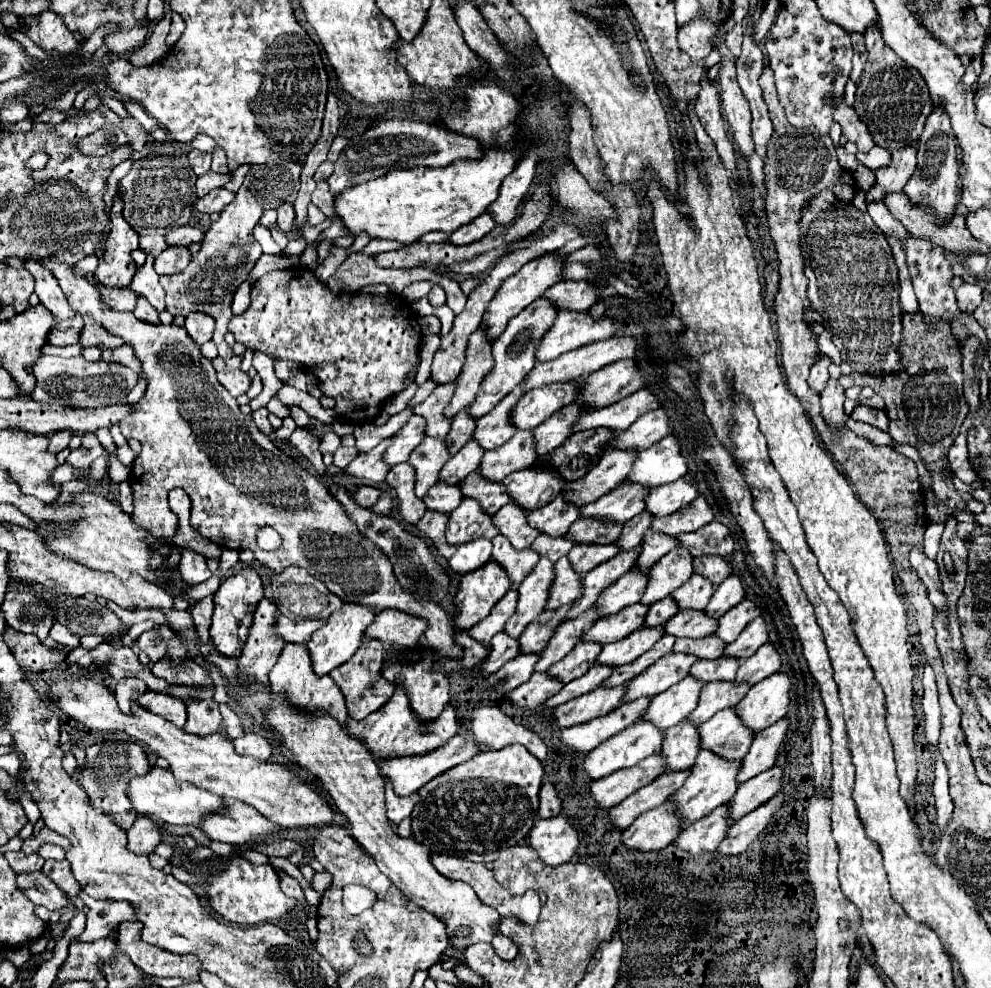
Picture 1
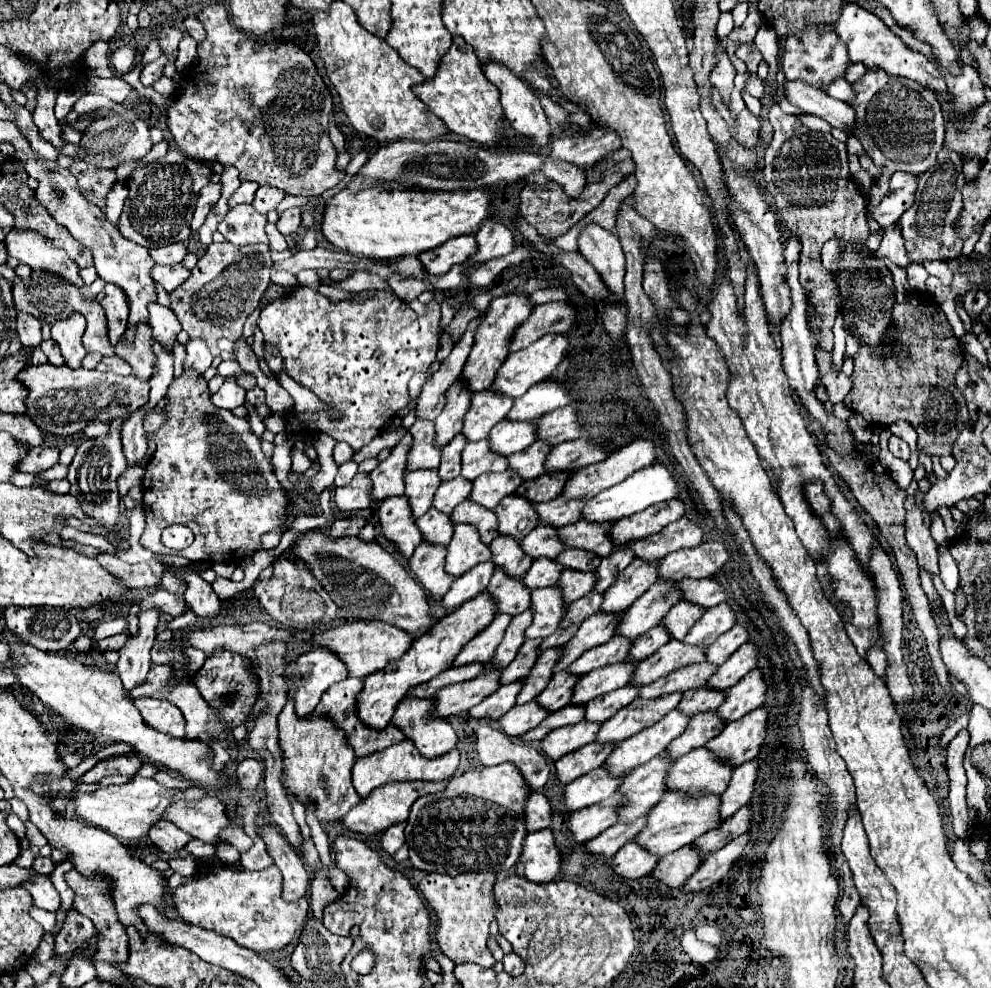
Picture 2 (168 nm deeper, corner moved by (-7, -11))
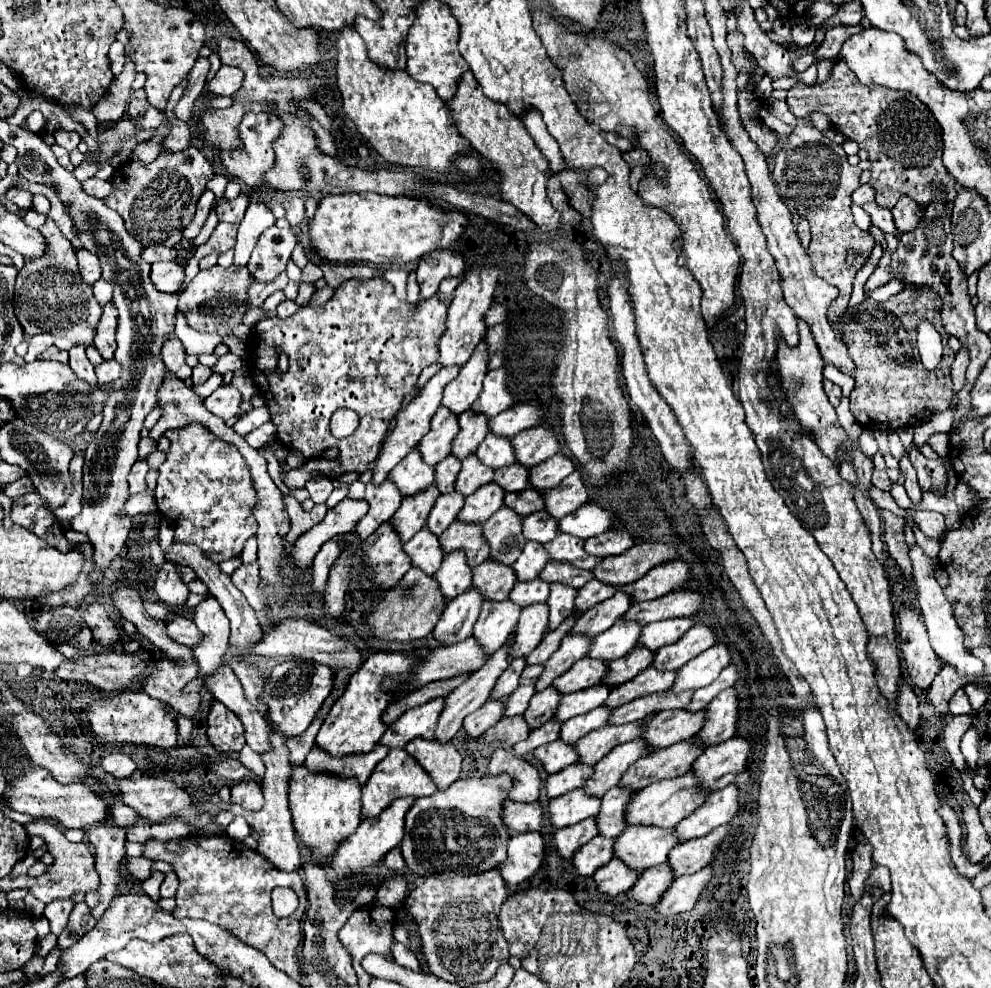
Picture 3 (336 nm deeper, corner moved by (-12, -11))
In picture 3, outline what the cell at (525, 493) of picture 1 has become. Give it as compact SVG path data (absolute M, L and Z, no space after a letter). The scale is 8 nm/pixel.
M502 507L482 525L484 539L488 539L490 545L490 559L512 565L520 557L526 543L524 535L520 533L520 523L520 515L512 513L508 507Z

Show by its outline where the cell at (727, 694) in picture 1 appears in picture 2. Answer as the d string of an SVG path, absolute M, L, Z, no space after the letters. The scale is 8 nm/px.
M705 711L703 715L695 715L689 721L689 727L683 735L673 739L673 743L667 747L671 759L679 759L681 755L689 753L695 747L703 747L709 739L717 737L723 731L725 723L715 715L715 711Z

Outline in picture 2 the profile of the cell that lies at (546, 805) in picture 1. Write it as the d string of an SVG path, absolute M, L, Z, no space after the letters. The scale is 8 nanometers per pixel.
M537 791L531 793L525 805L525 819L527 819L527 831L539 831L551 825L551 805L545 793Z

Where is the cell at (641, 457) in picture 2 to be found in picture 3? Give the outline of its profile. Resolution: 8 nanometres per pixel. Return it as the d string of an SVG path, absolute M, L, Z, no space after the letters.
M578 471L568 475L556 489L542 493L546 503L546 513L554 519L562 519L564 515L576 511L580 505L588 501L588 493L584 489L582 477Z

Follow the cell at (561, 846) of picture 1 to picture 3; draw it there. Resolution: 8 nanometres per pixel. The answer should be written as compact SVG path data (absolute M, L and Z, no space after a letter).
M540 833L512 835L508 841L508 857L498 867L506 885L518 885L534 875L542 865L542 855L544 841Z

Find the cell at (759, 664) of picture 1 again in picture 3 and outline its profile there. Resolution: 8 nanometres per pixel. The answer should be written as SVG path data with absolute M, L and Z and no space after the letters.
M732 687L712 699L712 703L706 707L706 721L702 729L694 735L696 743L708 747L732 739L736 733L736 707L738 699Z

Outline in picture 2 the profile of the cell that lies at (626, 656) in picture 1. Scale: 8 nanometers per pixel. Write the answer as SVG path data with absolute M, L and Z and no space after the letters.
M635 661L611 663L611 667L599 667L599 671L589 671L575 685L575 695L571 699L573 705L587 703L597 695L605 695L619 687L625 687L635 677Z

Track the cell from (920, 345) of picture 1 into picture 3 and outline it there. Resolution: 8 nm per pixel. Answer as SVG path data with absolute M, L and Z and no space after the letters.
M906 287L898 295L890 297L888 301L872 301L864 299L856 307L848 307L844 315L840 315L842 323L842 341L848 347L850 359L856 365L854 373L854 389L850 393L850 411L858 425L862 429L874 431L874 429L897 430L904 427L916 427L920 423L929 419L928 411L936 411L936 369L926 371L920 359L918 359L918 349L916 349L916 325L920 319L930 319L938 333L942 335L942 341L946 345L948 333L942 327L940 321L940 305L942 299L930 289L916 289L916 287Z

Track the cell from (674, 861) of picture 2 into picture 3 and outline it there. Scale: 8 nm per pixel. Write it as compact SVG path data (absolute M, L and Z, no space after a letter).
M668 863L650 867L648 871L642 871L638 875L638 881L628 891L628 897L640 905L654 905L658 903L658 899L662 897L662 893L668 889L672 881L674 881L674 875Z

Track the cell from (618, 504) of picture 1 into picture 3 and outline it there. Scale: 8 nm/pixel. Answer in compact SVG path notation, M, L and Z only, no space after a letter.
M558 533L556 539L548 541L544 545L544 549L550 555L550 561L558 561L558 563L570 563L576 569L592 569L600 559L596 557L586 557L584 547L582 547L582 539L576 539L572 535L564 535Z

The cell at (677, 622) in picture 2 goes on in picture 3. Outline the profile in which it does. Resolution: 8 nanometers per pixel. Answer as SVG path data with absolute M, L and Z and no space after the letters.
M690 617L648 623L646 627L642 627L638 645L646 647L650 651L656 651L668 643L676 643L676 639L680 639L680 635L684 635L692 625L694 625L694 621Z

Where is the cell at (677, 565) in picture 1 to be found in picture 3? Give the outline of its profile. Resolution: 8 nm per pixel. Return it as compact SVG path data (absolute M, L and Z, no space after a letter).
M620 619L614 623L614 627L596 635L586 657L610 663L636 647L640 631L642 631L642 623L628 623Z

